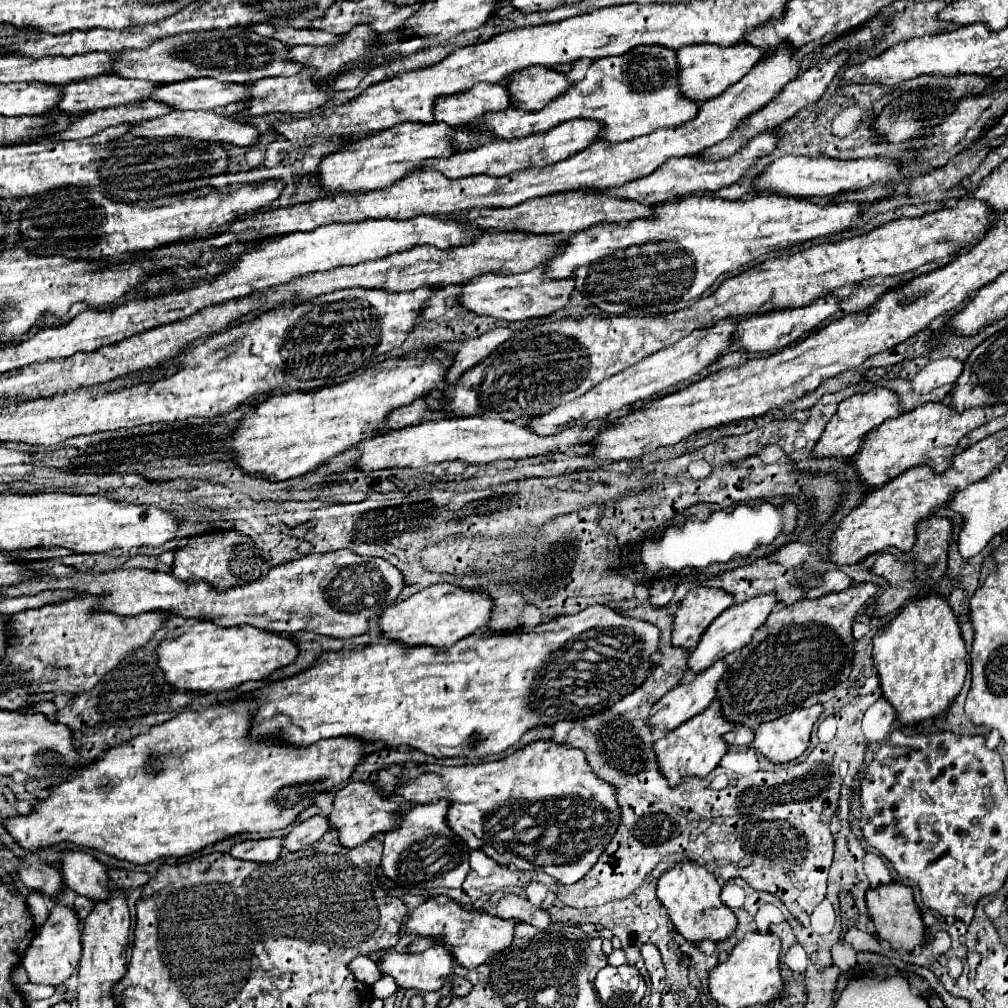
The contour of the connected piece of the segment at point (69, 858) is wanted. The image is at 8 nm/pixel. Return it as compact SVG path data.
M64 851L60 871L68 889L92 901L108 901L110 877L106 867L84 851Z

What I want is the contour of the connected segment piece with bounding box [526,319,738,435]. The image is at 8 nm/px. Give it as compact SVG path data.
M724 319L724 321L720 321L714 327L692 331L690 335L680 339L678 343L668 345L668 347L644 357L636 365L626 367L624 371L600 381L588 393L576 397L574 401L558 405L554 409L550 409L548 413L528 421L526 427L530 427L538 435L554 435L554 433L560 433L566 427L588 425L592 421L602 421L602 419L606 419L606 417L610 417L614 413L620 413L624 407L630 407L636 401L650 399L658 391L662 391L666 387L672 387L672 385L676 385L680 381L686 381L688 377L696 375L704 367L712 365L732 345L732 341L734 341L732 333L734 333L736 325L738 325L738 319Z

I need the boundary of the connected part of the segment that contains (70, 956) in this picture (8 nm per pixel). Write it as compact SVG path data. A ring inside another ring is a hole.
M56 901L56 905L54 905L50 917L46 919L46 923L40 929L36 929L36 935L34 935L32 943L28 945L28 949L24 953L22 965L26 967L30 983L46 983L46 985L58 987L78 967L80 953L82 953L80 919L78 919L78 915L74 911L70 911L60 901Z

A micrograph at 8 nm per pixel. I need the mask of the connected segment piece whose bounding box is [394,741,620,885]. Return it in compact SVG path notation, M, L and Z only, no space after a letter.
M536 741L506 759L480 765L418 765L400 775L394 793L410 803L428 803L436 799L450 801L446 823L470 849L484 851L500 865L512 863L524 871L548 873L564 885L580 881L592 869L620 823L620 809L612 785L600 781L592 769L588 769L580 749L554 741Z

